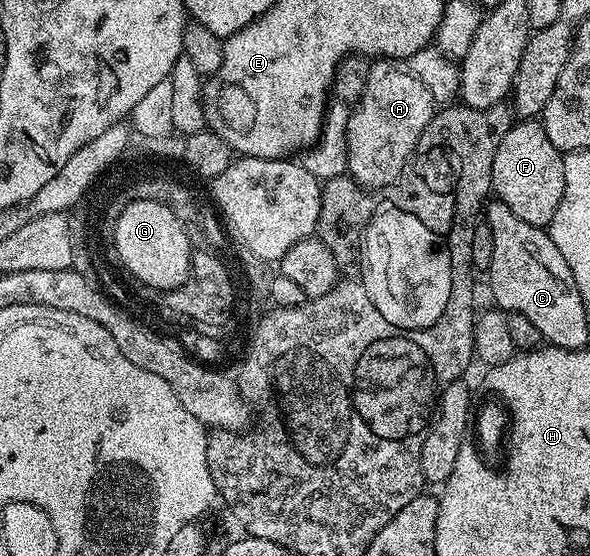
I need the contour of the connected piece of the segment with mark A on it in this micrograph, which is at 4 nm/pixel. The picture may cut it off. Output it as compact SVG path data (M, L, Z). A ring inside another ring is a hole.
M386 59L373 62L358 103L350 109L346 125L346 173L363 190L381 191L398 178L418 148L424 127L433 119L436 102L428 87L406 67Z

